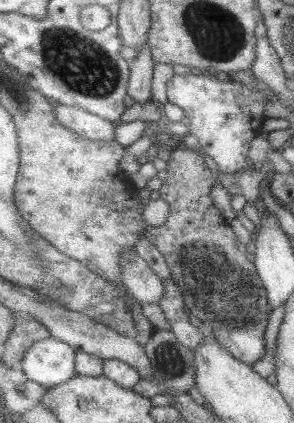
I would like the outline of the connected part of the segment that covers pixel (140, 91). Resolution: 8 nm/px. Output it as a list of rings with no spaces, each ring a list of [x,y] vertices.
[[[143,43],[139,52],[129,63],[128,95],[135,103],[151,100],[149,84],[154,63],[148,43]]]

